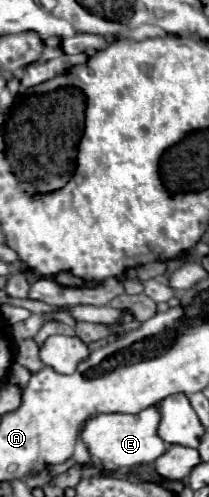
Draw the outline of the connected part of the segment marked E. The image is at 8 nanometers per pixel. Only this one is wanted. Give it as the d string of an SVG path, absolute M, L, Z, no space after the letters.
M156 405L136 415L122 415L122 413L96 415L86 421L80 439L86 443L94 461L116 467L134 467L142 463L152 463L156 461L156 457L166 453L166 443L158 437L158 423L160 423L160 413Z

